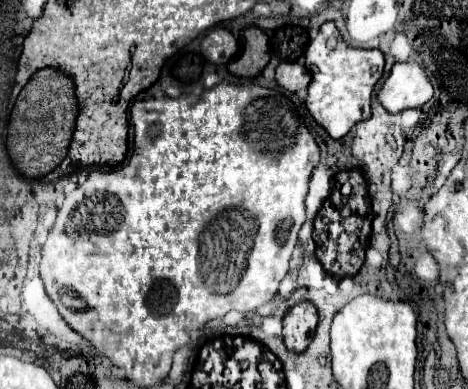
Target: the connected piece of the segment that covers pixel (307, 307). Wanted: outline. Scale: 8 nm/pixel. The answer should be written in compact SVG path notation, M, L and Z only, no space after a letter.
M302 301L288 309L284 315L284 343L290 351L300 353L308 347L308 339L312 339L318 325L316 307L308 301Z

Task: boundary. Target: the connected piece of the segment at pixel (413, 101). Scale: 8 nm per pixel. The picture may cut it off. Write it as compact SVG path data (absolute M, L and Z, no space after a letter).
M406 61L392 67L392 73L384 81L378 99L388 111L400 113L408 107L422 107L432 99L432 95L434 87L424 67L416 61Z

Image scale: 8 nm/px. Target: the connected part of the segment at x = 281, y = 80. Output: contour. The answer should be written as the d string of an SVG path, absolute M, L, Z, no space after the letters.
M282 61L276 67L276 83L294 93L308 87L310 73L302 61Z

